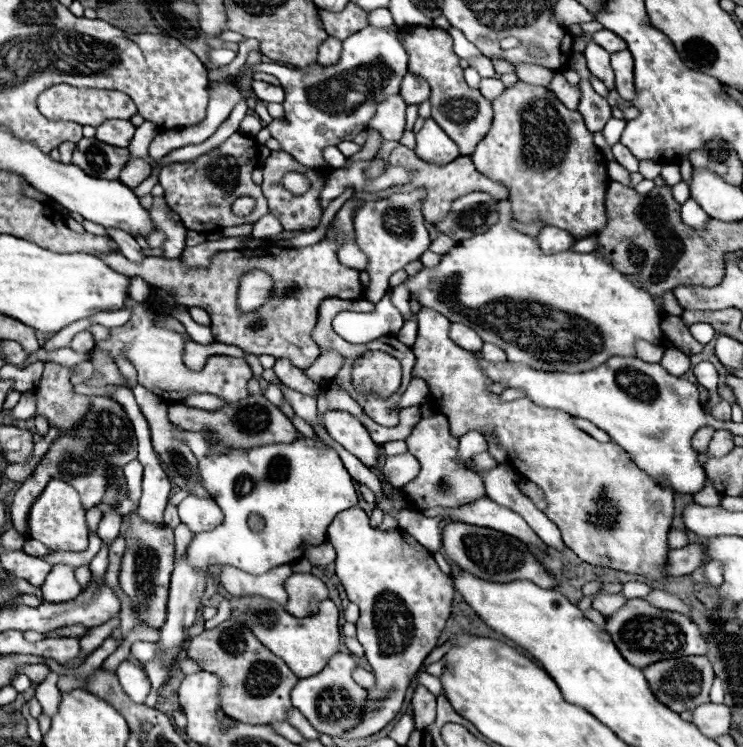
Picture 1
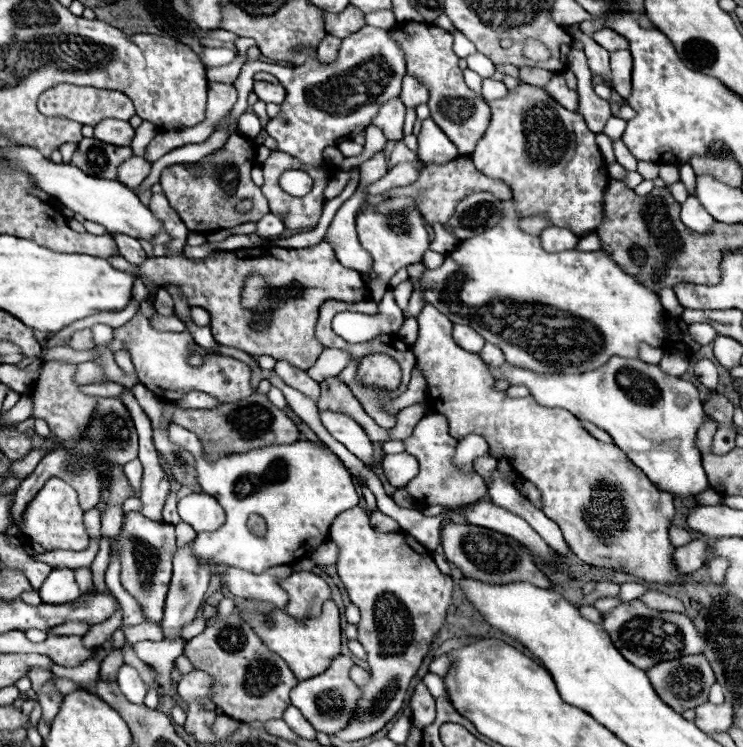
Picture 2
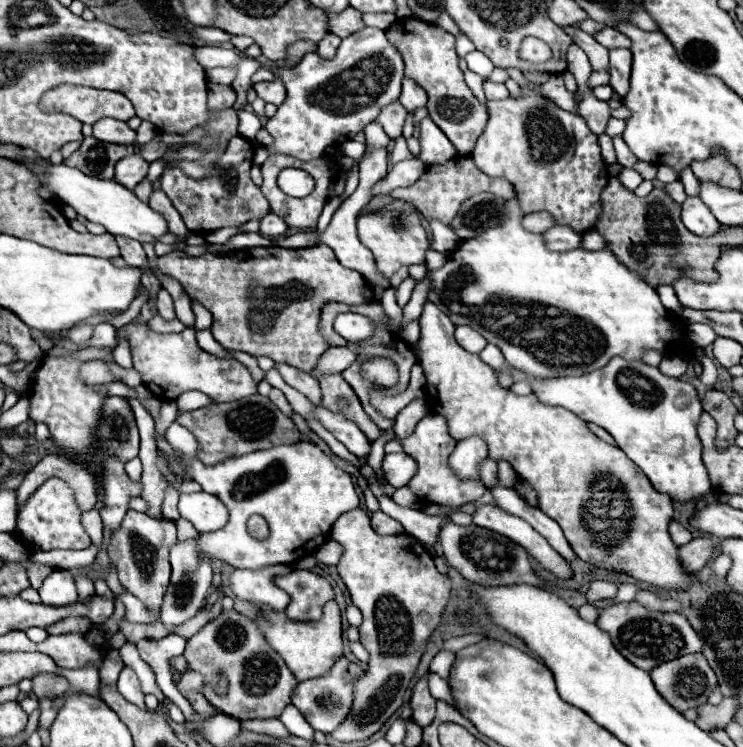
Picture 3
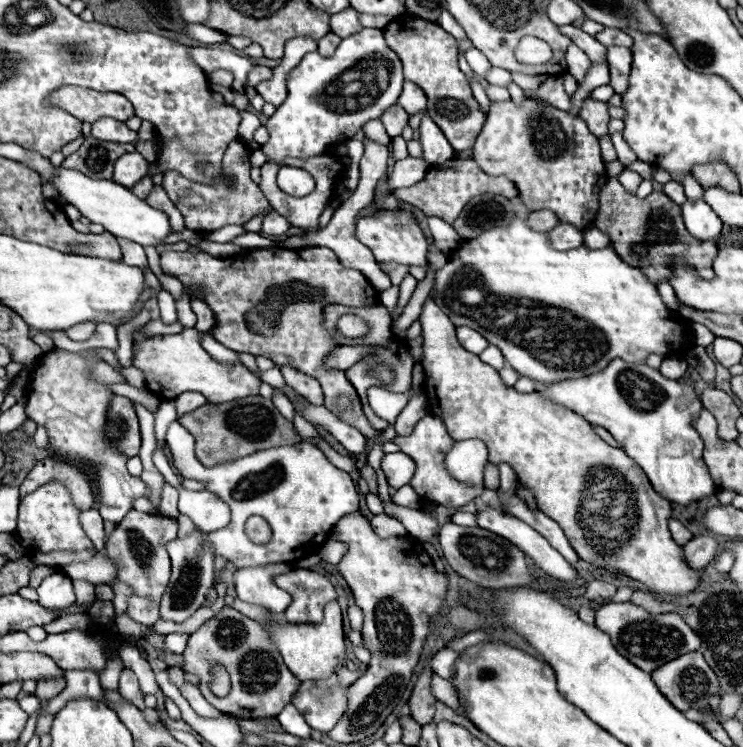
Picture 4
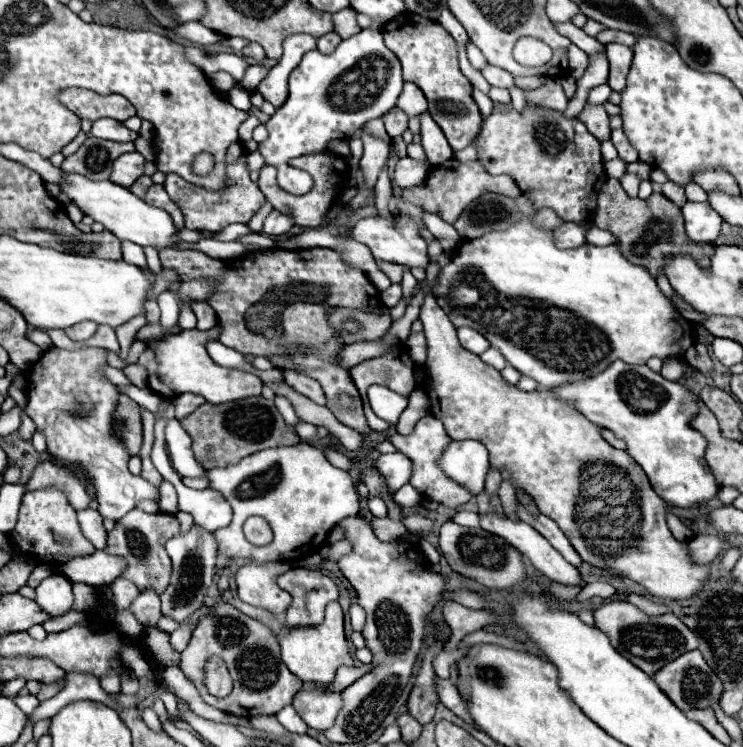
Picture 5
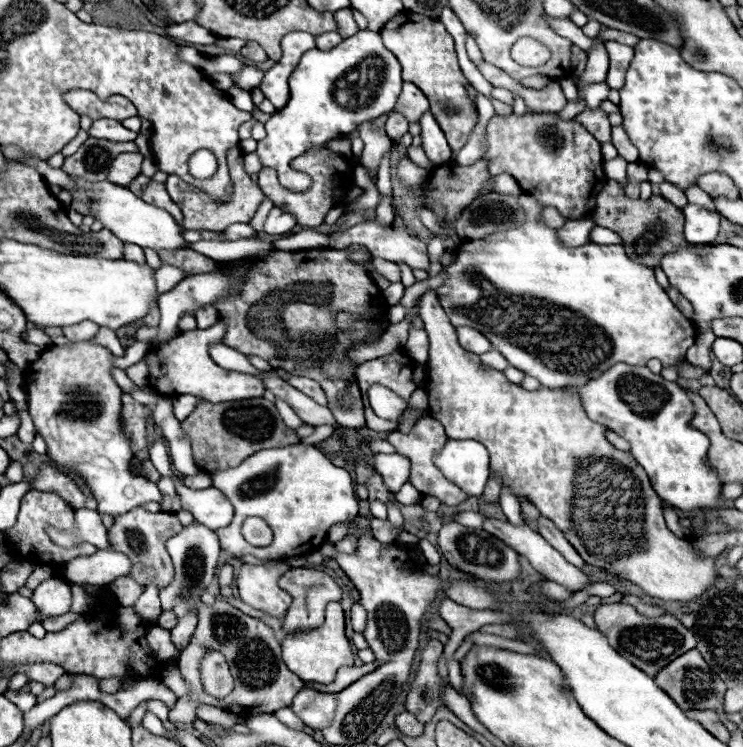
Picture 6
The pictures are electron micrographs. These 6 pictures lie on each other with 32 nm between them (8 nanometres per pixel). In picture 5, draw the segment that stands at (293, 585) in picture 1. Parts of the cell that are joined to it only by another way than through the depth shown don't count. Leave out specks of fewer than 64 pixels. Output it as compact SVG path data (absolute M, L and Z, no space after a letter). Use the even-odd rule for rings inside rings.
M294 568L278 578L278 586L292 594L292 604L286 610L286 628L318 626L324 622L324 604L340 598L338 586L324 574L306 568Z

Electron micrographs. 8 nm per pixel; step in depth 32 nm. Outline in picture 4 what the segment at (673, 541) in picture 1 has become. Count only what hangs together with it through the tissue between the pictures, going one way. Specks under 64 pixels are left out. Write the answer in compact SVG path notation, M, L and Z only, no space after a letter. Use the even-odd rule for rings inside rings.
M670 516L670 520L668 520L668 524L670 524L670 532L672 532L672 538L678 542L678 544L686 544L688 540L692 540L692 532L682 524L682 522L678 522L674 516Z

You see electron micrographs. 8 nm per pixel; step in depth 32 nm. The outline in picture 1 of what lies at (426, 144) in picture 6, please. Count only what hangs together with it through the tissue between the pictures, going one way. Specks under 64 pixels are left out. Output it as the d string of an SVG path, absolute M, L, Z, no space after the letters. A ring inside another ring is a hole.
M428 118L422 130L416 134L414 152L420 160L438 164L438 166L448 164L460 156L458 146L446 136L446 132L432 118Z

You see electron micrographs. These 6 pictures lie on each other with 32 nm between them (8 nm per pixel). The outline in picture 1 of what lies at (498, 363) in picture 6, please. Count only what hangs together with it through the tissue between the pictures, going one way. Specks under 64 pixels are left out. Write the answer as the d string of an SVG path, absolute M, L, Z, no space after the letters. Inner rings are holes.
M484 344L484 348L480 350L480 354L482 354L482 358L488 360L488 362L504 362L504 360L506 360L504 350L500 350L500 348L494 346L494 344Z

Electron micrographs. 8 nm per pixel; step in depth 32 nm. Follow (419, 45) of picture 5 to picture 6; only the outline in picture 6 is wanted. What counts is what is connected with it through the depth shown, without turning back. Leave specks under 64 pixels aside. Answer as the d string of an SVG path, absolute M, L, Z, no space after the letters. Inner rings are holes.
M400 12L394 16L384 28L380 30L382 42L392 54L402 64L402 78L408 82L414 82L430 100L430 112L438 120L440 128L444 130L448 144L452 148L452 158L456 160L456 154L464 148L468 134L474 130L478 112L472 100L468 98L466 92L466 78L460 72L458 60L456 60L456 50L454 50L454 40L446 32L444 24L440 20L424 18L414 12Z

